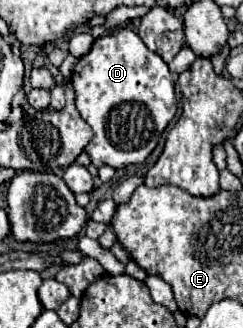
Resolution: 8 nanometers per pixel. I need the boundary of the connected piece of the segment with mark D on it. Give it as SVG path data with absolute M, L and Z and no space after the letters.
M118 29L112 35L98 37L92 49L78 59L70 81L76 93L76 109L80 111L82 119L90 125L94 133L92 141L86 145L86 153L90 155L90 161L96 167L110 165L114 169L122 169L128 165L144 163L146 157L158 145L162 131L174 119L178 109L174 95L174 81L168 65L162 61L162 57L150 51L132 29Z

